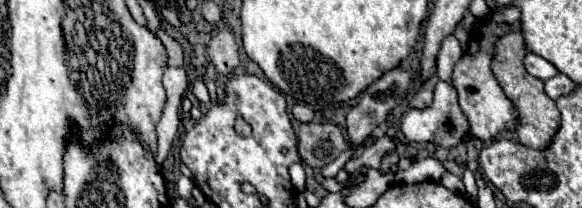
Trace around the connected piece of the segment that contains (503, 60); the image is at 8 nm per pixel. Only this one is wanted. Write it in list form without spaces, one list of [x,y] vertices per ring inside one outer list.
[[[511,32],[511,34],[503,36],[497,42],[497,56],[493,58],[493,74],[499,80],[503,92],[519,108],[519,124],[517,124],[519,142],[523,146],[539,150],[539,148],[547,148],[547,144],[551,144],[551,136],[555,136],[555,132],[559,130],[561,116],[559,116],[555,102],[545,94],[543,82],[525,70],[525,66],[523,66],[525,54],[527,54],[527,48],[525,48],[525,38],[521,32]]]

